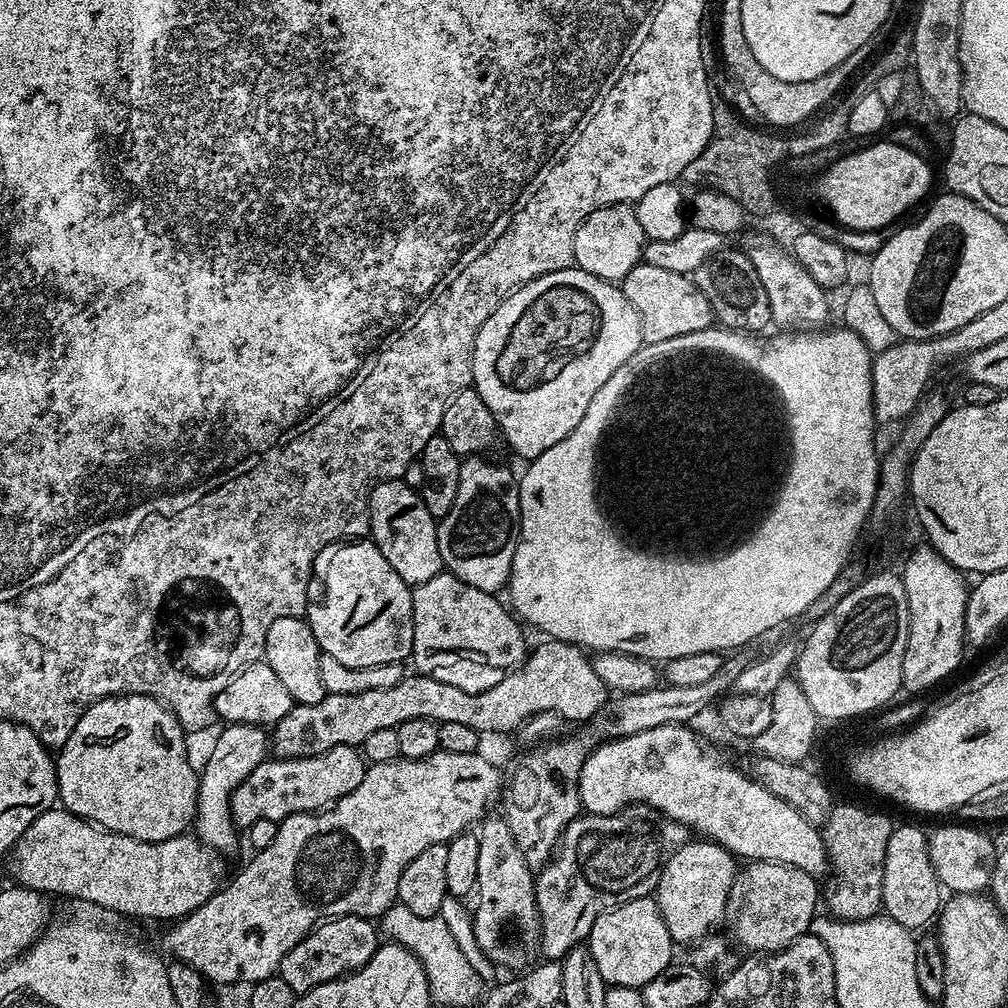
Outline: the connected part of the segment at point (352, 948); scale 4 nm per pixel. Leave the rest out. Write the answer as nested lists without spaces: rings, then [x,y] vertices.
[[[336,916],[316,925],[308,935],[282,958],[278,975],[297,994],[309,992],[314,986],[322,986],[350,972],[357,972],[376,952],[378,947],[378,928],[367,916]]]

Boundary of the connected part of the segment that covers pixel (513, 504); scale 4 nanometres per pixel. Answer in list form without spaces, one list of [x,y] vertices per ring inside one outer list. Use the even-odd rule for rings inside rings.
[[[469,456],[460,465],[454,506],[436,525],[438,554],[442,554],[445,569],[466,586],[500,594],[508,587],[514,550],[520,540],[520,486],[517,473],[484,459],[488,458]]]

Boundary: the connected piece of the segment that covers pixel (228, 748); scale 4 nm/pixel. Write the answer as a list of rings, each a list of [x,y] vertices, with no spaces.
[[[225,723],[220,737],[212,744],[212,753],[199,769],[200,785],[196,799],[194,832],[200,843],[217,853],[225,854],[236,844],[238,829],[232,821],[232,791],[270,756],[270,736],[259,724]]]

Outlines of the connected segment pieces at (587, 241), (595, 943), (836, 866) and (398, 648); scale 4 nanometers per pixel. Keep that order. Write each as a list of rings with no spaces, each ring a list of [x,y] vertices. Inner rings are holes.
[[[631,203],[599,208],[584,219],[582,226],[578,226],[578,234],[574,234],[575,267],[603,280],[623,281],[624,276],[641,263],[645,243],[642,225],[638,223],[638,214]]]
[[[652,896],[634,898],[606,910],[594,922],[586,943],[590,954],[594,954],[598,974],[602,974],[605,984],[614,988],[644,988],[650,978],[658,978],[658,974],[662,974],[662,970],[666,970],[674,960],[670,930],[666,930],[666,922]]]
[[[837,803],[828,820],[822,826],[826,854],[831,868],[832,881],[822,888],[822,904],[827,915],[837,920],[865,920],[877,915],[882,908],[882,870],[886,866],[886,842],[890,842],[893,821],[888,821],[880,812],[859,808],[856,804]]]
[[[371,539],[328,544],[316,559],[314,580],[320,583],[320,601],[309,603],[306,619],[321,652],[355,668],[399,664],[411,657],[412,588],[398,578],[398,570],[382,558],[382,550]]]

